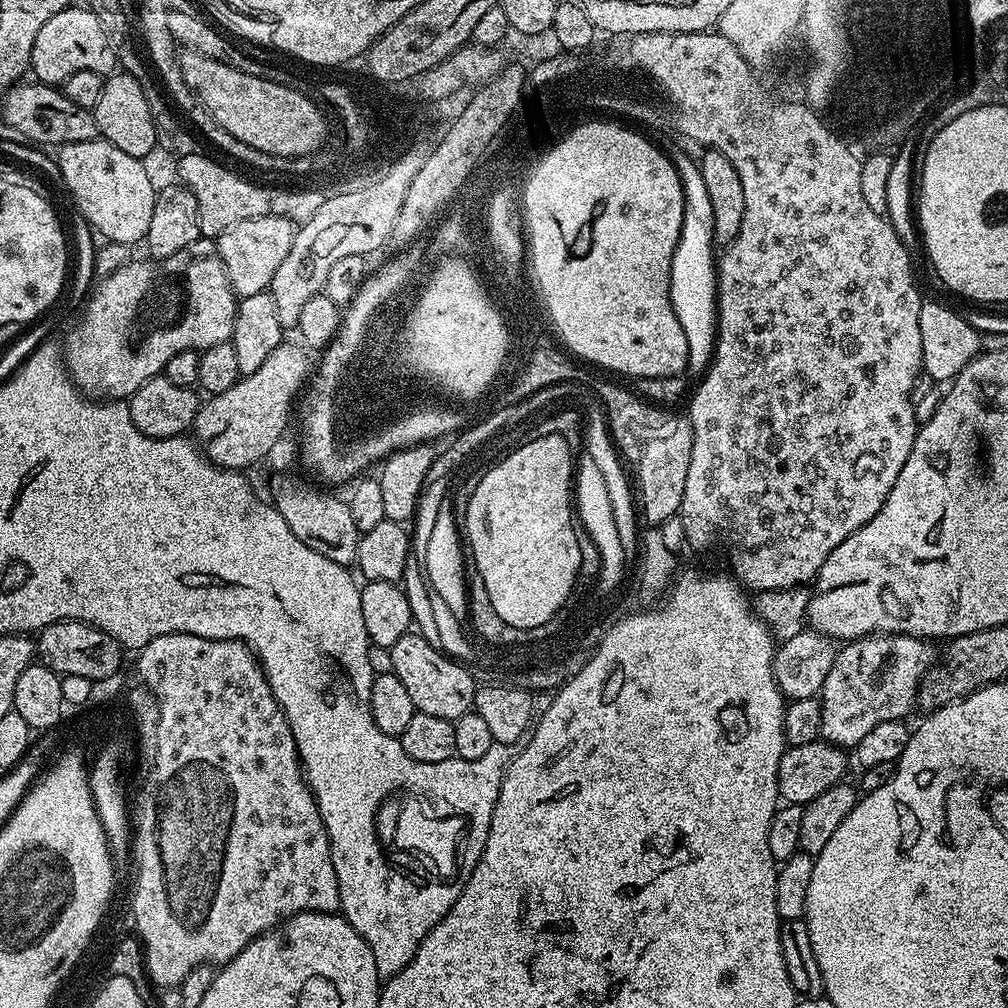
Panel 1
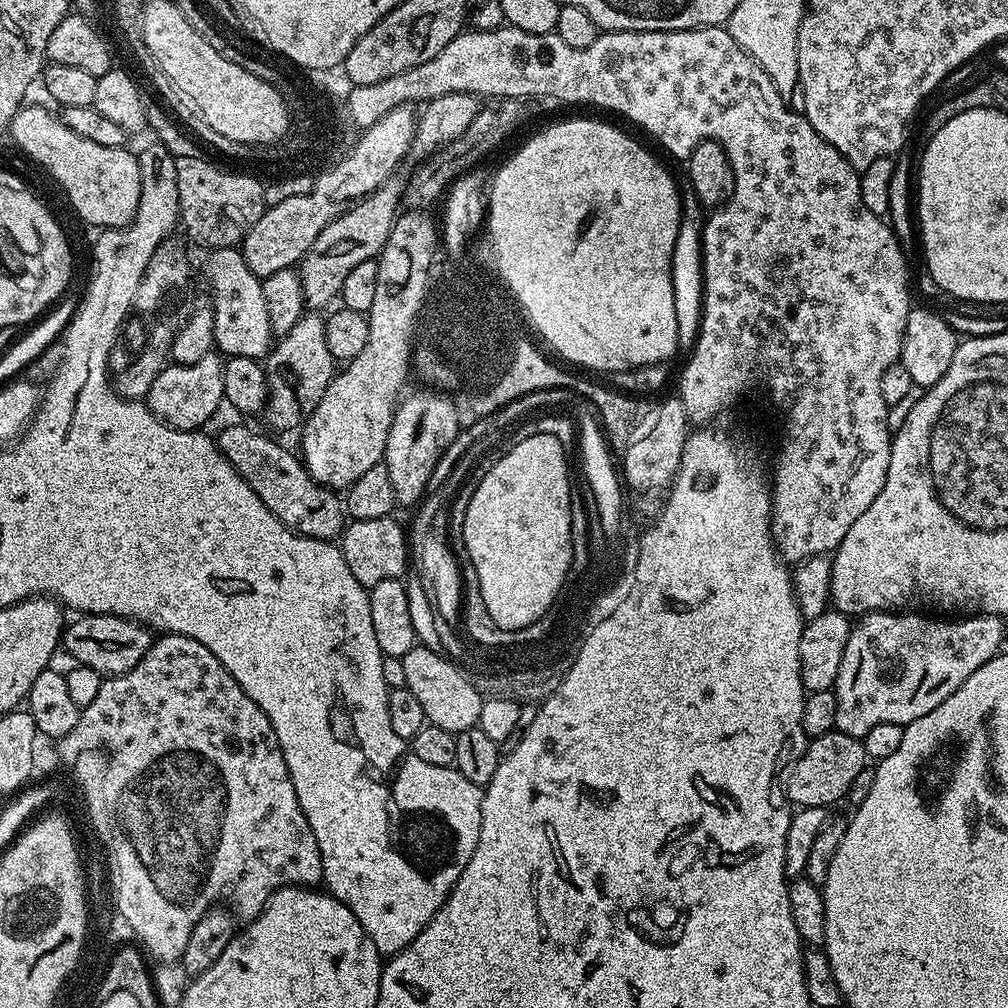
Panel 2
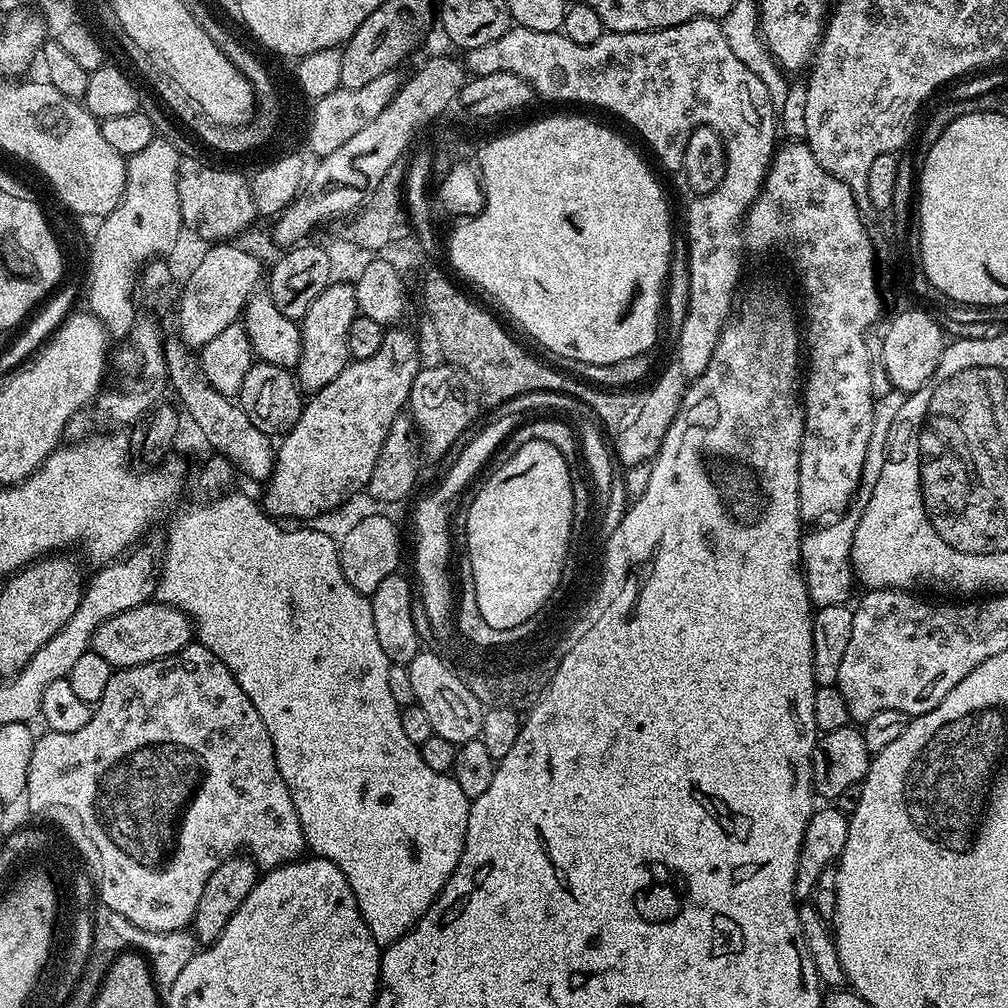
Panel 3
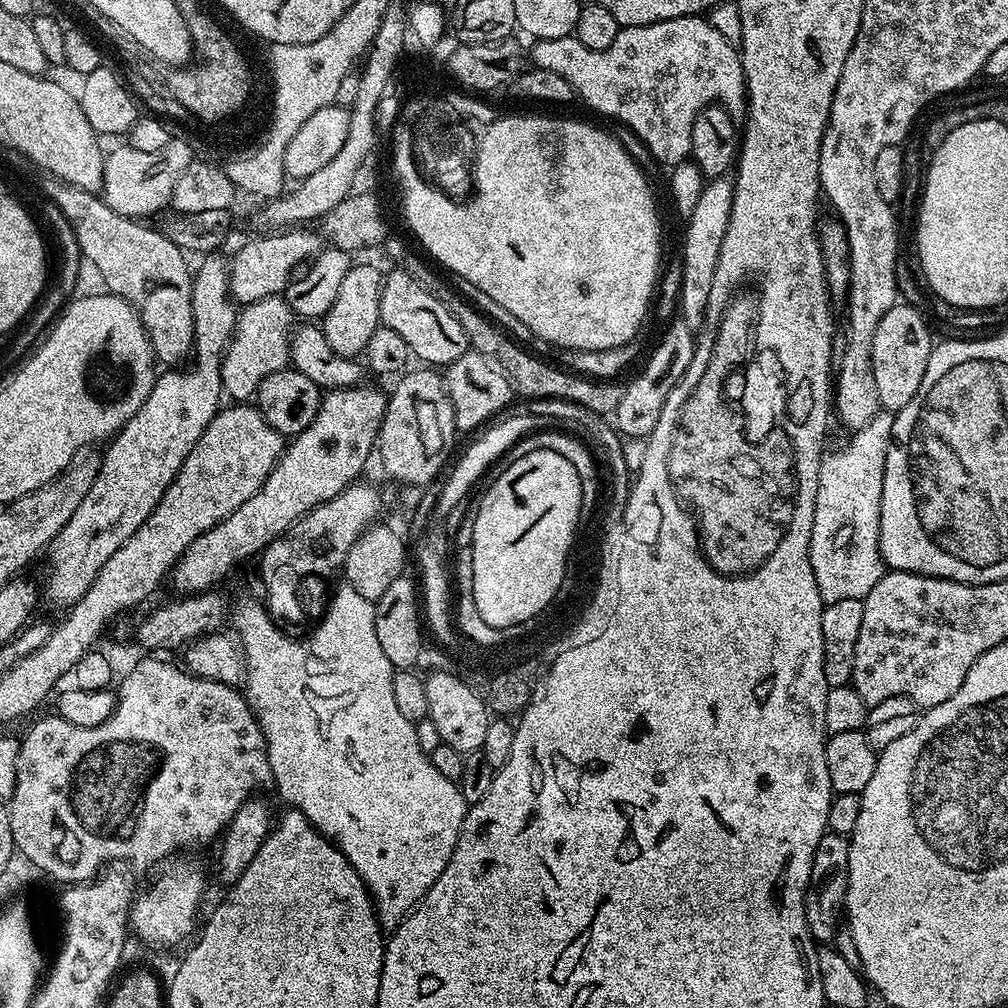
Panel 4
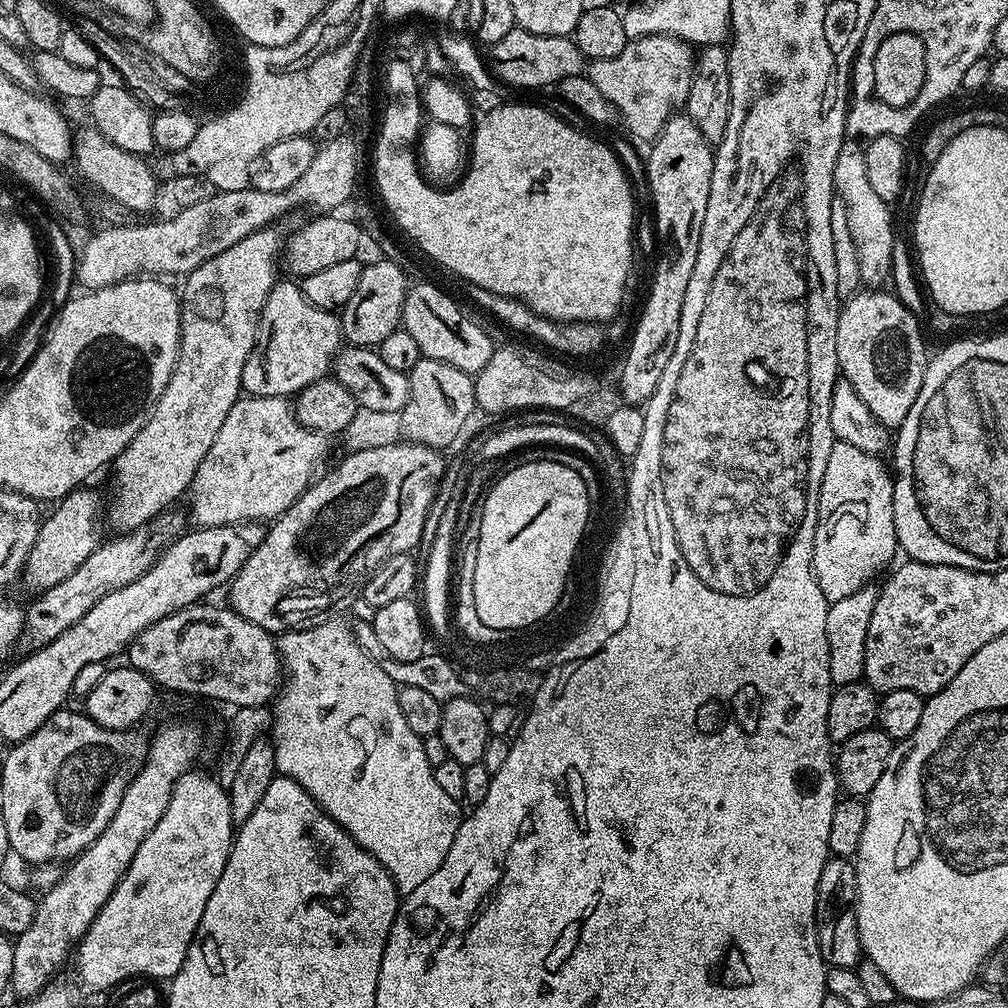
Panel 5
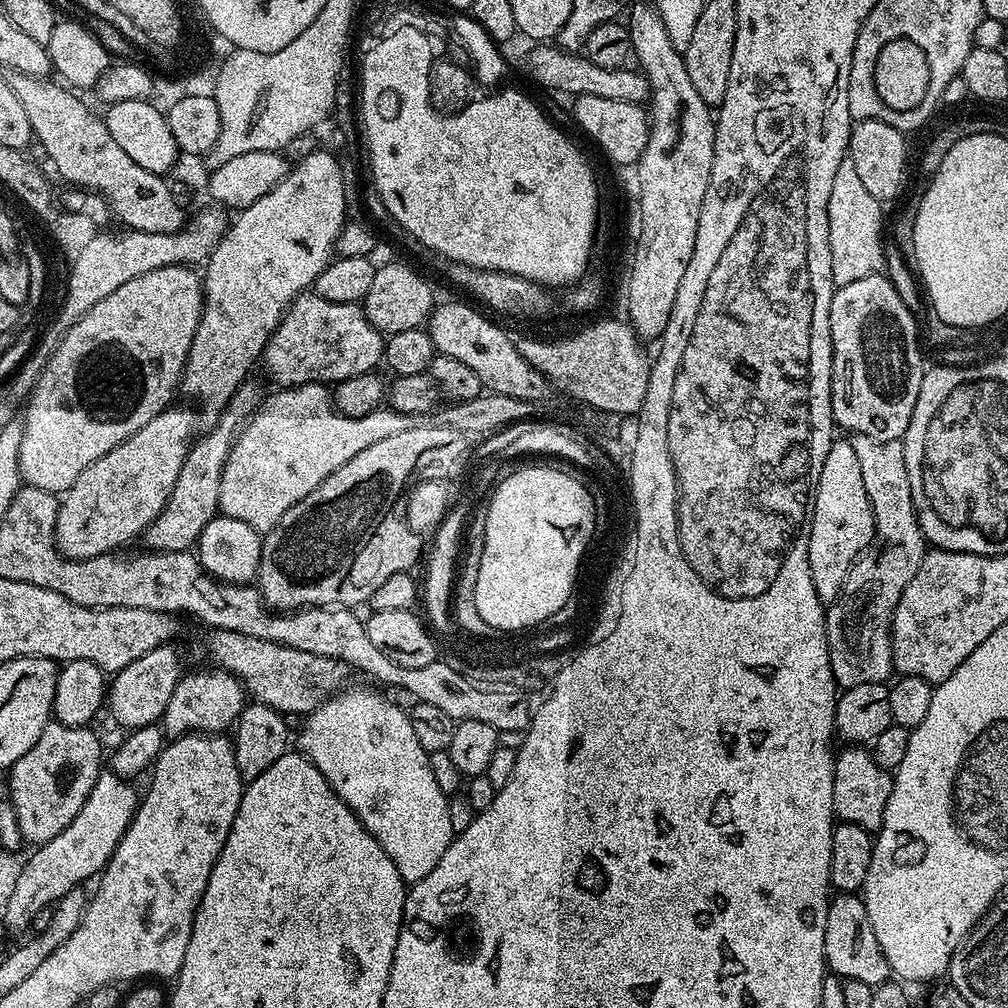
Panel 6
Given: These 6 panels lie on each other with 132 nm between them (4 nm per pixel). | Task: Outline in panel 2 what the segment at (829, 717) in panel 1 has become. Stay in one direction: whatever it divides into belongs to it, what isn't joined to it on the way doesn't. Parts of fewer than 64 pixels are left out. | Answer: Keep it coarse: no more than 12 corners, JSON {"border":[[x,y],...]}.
{"border":[[912,610],[852,625],[835,731],[863,738],[946,702],[1005,621]]}

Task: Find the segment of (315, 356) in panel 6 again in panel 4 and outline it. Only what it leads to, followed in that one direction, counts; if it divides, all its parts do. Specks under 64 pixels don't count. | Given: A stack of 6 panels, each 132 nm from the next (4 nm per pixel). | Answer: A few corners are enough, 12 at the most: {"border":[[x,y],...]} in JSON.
{"border":[[283,295],[239,309],[220,364],[233,401],[289,367],[294,313]]}

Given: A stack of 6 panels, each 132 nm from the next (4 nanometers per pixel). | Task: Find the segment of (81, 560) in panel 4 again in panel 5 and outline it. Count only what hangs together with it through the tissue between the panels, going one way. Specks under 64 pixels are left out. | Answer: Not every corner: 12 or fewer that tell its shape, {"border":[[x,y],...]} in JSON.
{"border":[[282,236],[187,273],[180,353],[110,468],[113,533],[191,489],[256,349]]}

